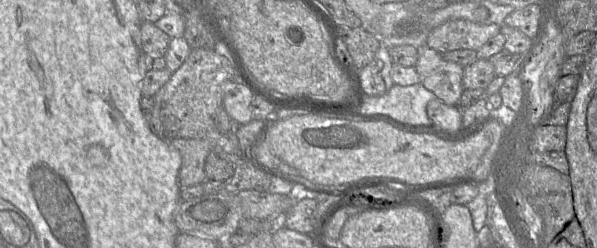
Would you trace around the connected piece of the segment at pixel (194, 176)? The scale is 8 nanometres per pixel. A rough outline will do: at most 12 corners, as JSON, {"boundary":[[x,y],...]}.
{"boundary":[[164,141],[181,154],[180,187],[206,181],[207,141]]}

